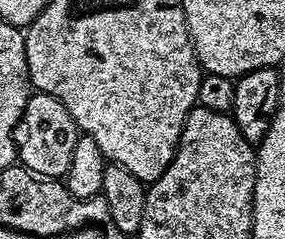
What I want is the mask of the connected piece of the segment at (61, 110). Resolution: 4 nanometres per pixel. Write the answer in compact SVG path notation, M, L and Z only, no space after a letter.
M33 92L16 125L16 155L19 164L29 173L44 179L63 178L70 167L77 136L76 121L62 102L45 93Z

